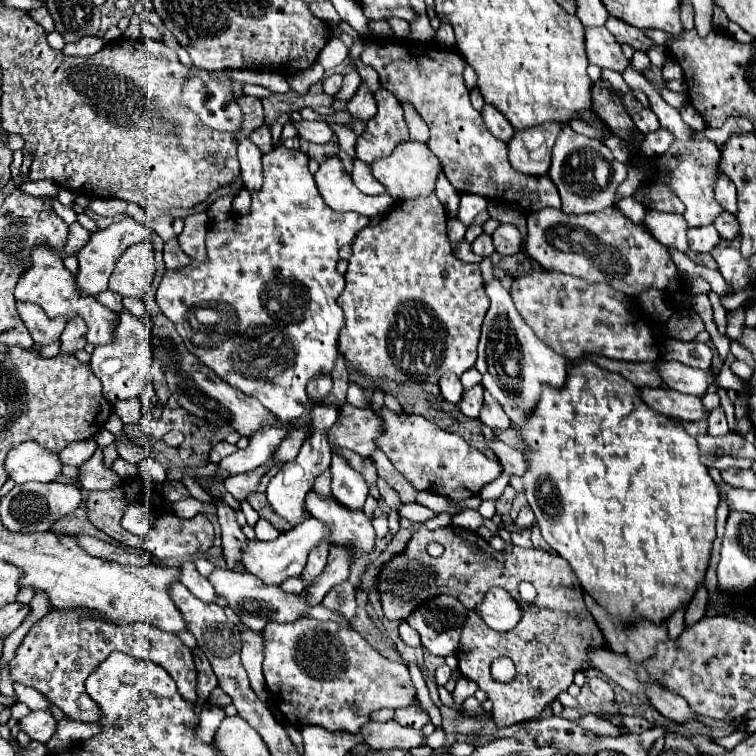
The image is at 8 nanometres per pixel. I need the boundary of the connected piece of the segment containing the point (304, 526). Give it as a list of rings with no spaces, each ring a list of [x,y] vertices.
[[[306,519],[300,525],[296,525],[292,531],[280,533],[278,539],[274,541],[258,541],[258,539],[248,539],[246,547],[242,547],[242,565],[248,573],[256,575],[262,579],[266,585],[280,585],[284,579],[300,575],[306,567],[306,555],[310,547],[316,547],[320,539],[328,539],[328,529],[322,521],[318,519]]]

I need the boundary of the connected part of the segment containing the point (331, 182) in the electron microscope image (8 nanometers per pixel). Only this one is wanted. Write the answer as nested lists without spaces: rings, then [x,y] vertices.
[[[326,155],[314,177],[324,201],[336,211],[356,211],[366,217],[378,217],[394,205],[394,199],[386,193],[364,195],[358,191],[350,181],[350,175],[344,173],[338,155]]]

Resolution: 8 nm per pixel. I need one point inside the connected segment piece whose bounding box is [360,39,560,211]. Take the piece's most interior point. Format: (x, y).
(430, 79)

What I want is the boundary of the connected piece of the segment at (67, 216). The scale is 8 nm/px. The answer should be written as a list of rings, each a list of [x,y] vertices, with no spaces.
[[[54,197],[52,199],[54,211],[58,211],[58,217],[60,217],[60,219],[64,219],[68,225],[72,225],[72,223],[76,221],[76,213],[74,213],[70,207],[63,206],[56,198],[57,197]]]

